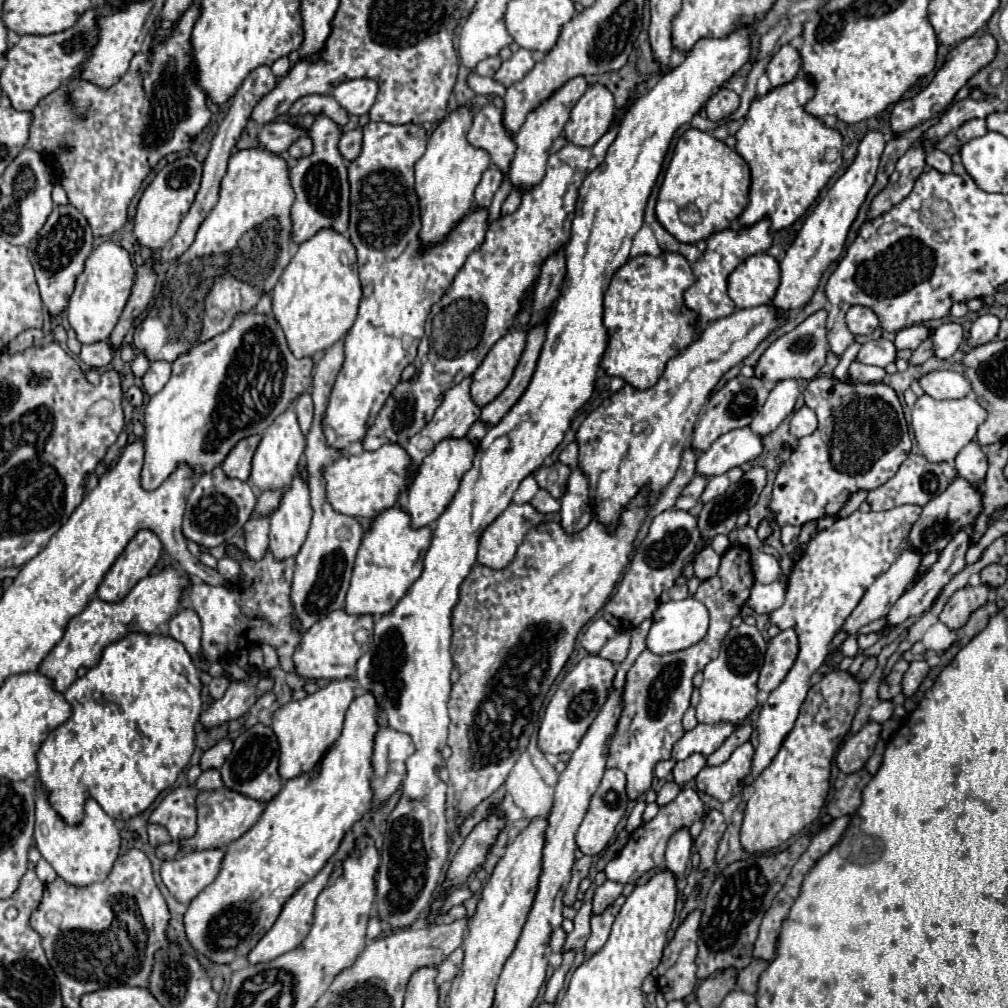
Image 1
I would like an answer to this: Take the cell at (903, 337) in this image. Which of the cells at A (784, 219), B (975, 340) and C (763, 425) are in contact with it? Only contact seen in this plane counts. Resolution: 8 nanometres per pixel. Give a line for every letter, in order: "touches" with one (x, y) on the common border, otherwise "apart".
A: apart
B: apart
C: apart

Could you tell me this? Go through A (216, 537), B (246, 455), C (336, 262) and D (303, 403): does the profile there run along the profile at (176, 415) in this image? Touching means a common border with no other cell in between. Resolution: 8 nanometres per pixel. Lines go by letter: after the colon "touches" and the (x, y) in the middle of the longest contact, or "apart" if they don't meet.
A: touches (208, 472)
B: touches (236, 444)
C: touches (286, 341)
D: touches (300, 395)

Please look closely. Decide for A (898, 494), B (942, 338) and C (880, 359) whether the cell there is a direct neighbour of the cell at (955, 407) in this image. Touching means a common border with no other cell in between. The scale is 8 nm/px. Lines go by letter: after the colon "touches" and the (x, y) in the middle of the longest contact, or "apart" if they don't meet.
A: touches (931, 460)
B: apart
C: apart

